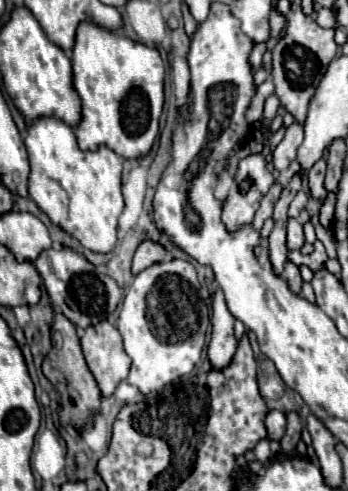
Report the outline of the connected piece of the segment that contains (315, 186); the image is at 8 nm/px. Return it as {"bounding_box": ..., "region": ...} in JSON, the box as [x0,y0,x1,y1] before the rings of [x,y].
{"bounding_box":[308,159,328,201],"region":[[[320,159],[318,163],[314,163],[314,167],[308,171],[308,187],[310,187],[310,195],[318,201],[326,199],[328,191],[324,189],[324,177],[326,177],[326,161]]]}

